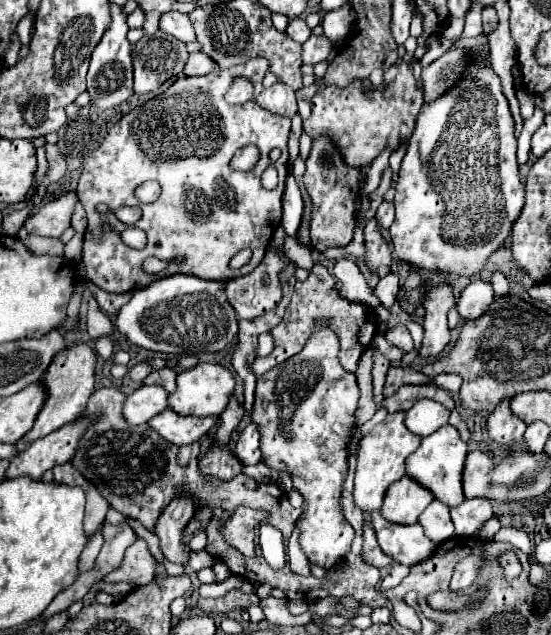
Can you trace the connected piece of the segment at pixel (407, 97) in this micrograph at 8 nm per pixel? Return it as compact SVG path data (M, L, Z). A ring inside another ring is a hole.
M400 63L398 75L388 89L374 89L372 93L362 93L360 83L356 81L346 89L330 85L322 93L316 93L310 99L312 115L304 119L304 133L308 133L310 139L322 135L330 137L348 167L366 167L382 153L384 147L390 145L392 149L396 149L406 141L406 137L410 137L423 103L423 88L417 87L408 63Z

